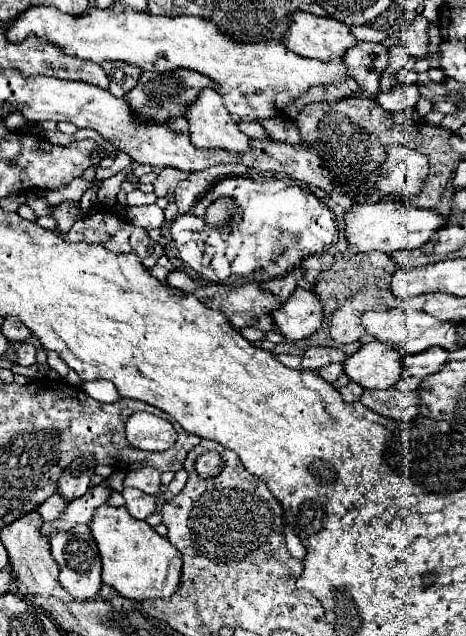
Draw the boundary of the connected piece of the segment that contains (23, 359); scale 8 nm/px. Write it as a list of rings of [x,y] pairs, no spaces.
[[[22,343],[20,349],[18,349],[18,359],[16,359],[18,365],[24,365],[24,367],[30,367],[36,363],[36,349],[30,345],[30,343]]]

